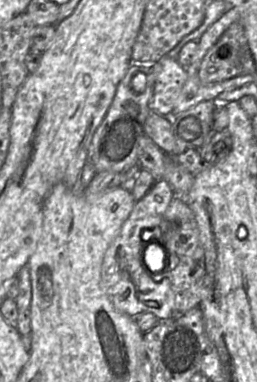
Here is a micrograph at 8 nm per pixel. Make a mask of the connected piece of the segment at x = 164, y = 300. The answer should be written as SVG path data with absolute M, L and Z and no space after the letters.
M156 180L148 193L138 200L123 223L118 235L107 249L102 263L102 285L114 307L133 318L151 313L159 320L174 320L177 312L174 308L174 293L169 277L149 272L145 264L146 243L141 234L145 231L162 234L159 228L164 213L175 193L164 180Z

